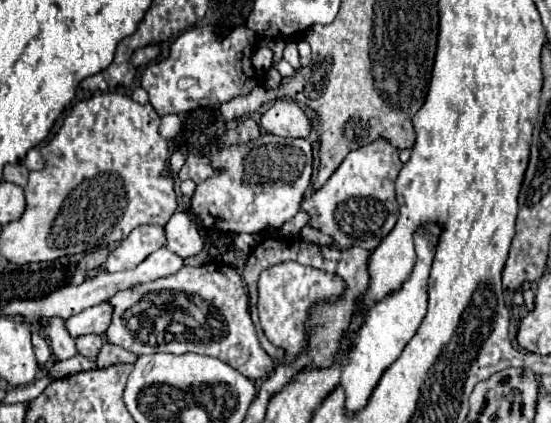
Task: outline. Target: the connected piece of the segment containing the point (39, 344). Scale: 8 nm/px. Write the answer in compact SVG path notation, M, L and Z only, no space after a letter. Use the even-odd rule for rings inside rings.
M33 333L33 349L35 349L35 355L37 355L37 361L39 365L45 365L49 359L51 359L51 347L49 347L49 341L41 335L41 333Z

